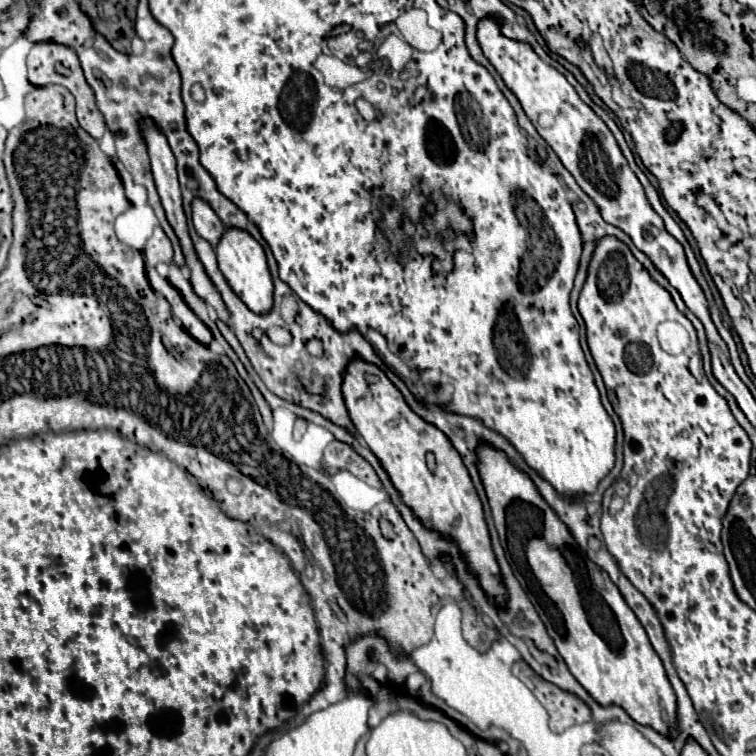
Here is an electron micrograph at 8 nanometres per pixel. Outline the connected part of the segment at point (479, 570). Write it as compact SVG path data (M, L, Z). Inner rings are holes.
M354 359L344 375L342 383L344 401L352 423L356 425L360 437L372 449L372 453L382 463L394 489L400 493L402 501L412 509L414 517L424 529L436 529L448 541L454 541L460 549L468 571L476 577L484 593L492 597L492 603L504 609L508 593L502 583L500 565L492 551L490 533L484 521L480 497L470 481L470 475L462 463L462 457L452 447L448 437L434 425L422 421L404 401L400 391L390 383L390 379L374 365ZM432 453L436 461L436 471L430 473L426 465L426 455Z

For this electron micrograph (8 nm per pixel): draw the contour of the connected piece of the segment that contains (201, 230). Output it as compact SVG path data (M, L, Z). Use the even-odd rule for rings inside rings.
M202 199L192 201L192 223L196 233L202 239L206 239L212 247L220 243L220 237L224 235L224 229L226 229L222 221L216 217L216 213L210 209L210 205Z

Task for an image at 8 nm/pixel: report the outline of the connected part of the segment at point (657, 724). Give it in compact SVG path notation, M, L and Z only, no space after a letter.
M480 445L478 469L506 559L512 565L516 579L528 593L532 605L536 607L548 635L554 639L554 645L566 661L570 673L598 705L618 705L636 723L648 725L658 733L664 733L664 737L676 737L676 693L672 693L672 685L664 673L664 665L652 649L646 631L642 629L632 609L626 605L618 587L610 581L608 573L604 573L586 557L586 553L576 545L576 541L568 533L566 525L538 495L530 477L518 471L502 451L496 451L488 445Z

